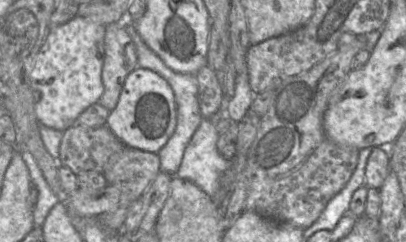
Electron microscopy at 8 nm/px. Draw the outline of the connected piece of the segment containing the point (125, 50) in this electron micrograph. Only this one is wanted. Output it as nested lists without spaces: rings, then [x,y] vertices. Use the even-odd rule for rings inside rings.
[[[116,22],[107,25],[104,38],[104,62],[102,68],[104,92],[99,99],[99,103],[110,112],[117,106],[126,77],[137,67],[136,46],[125,29],[125,22]]]

